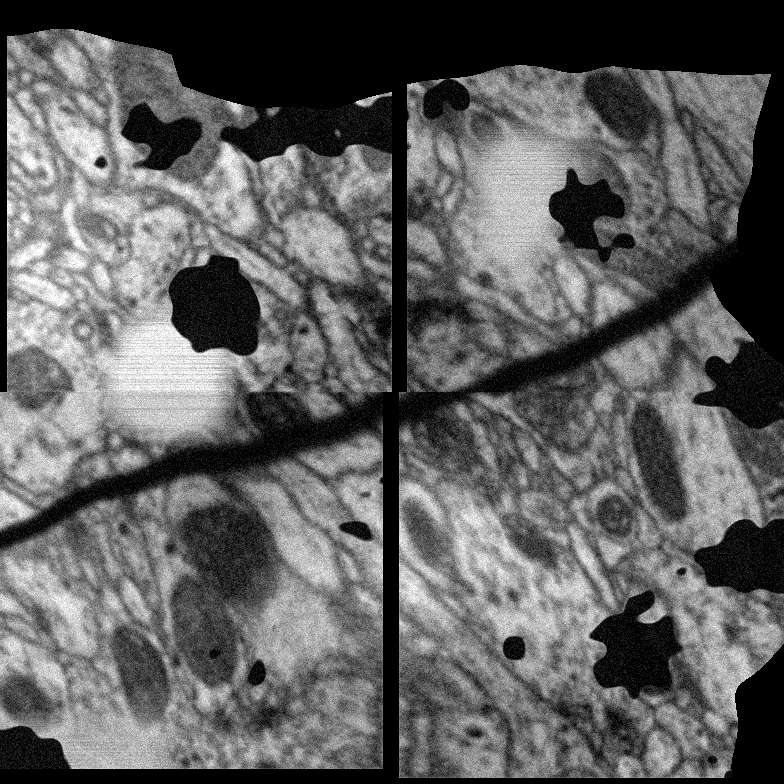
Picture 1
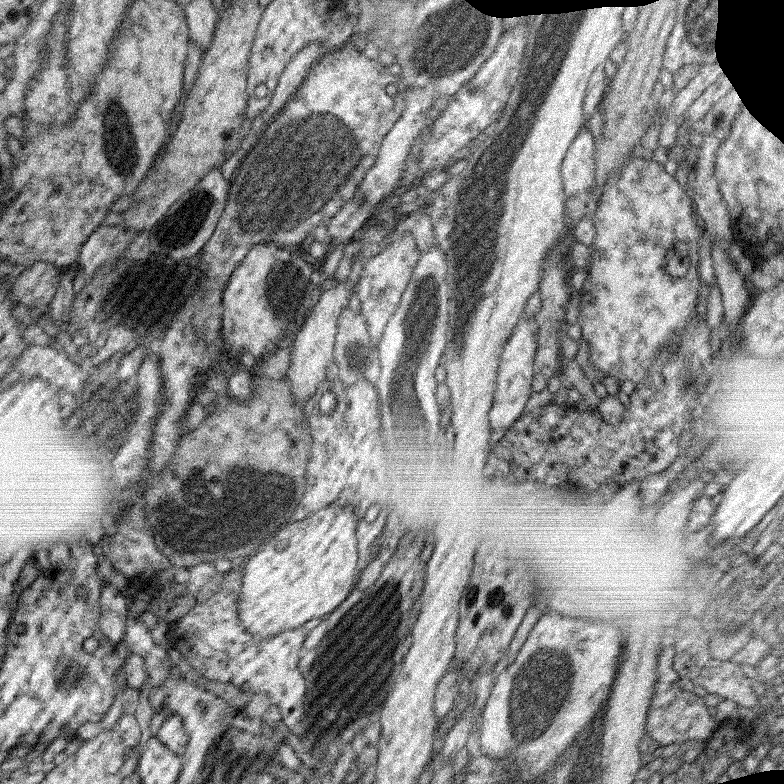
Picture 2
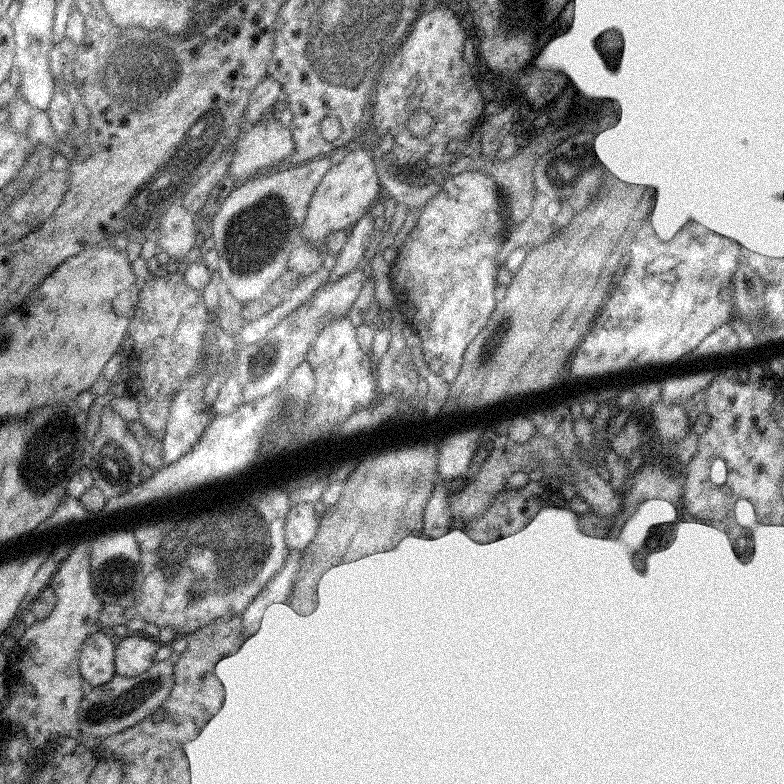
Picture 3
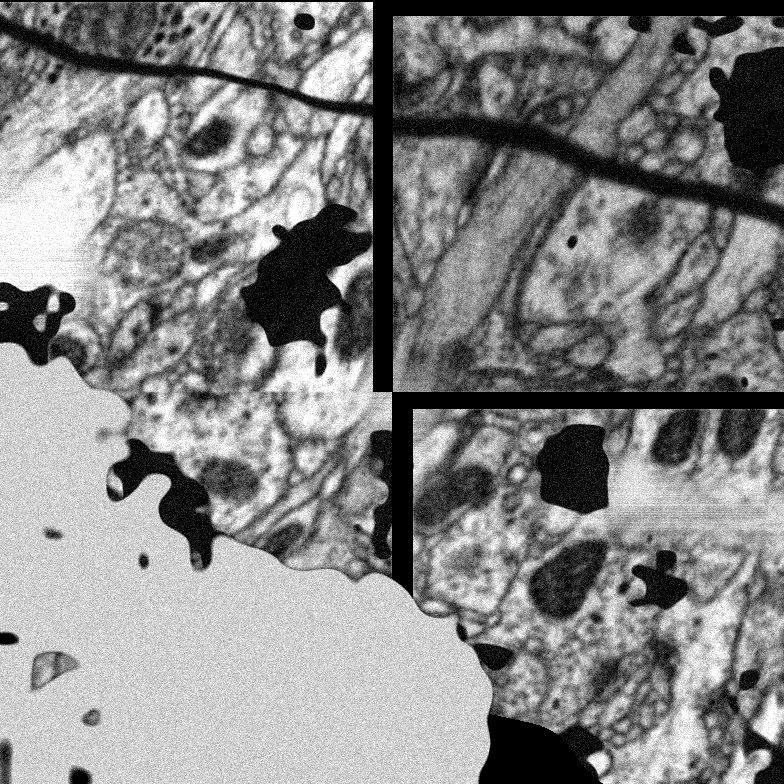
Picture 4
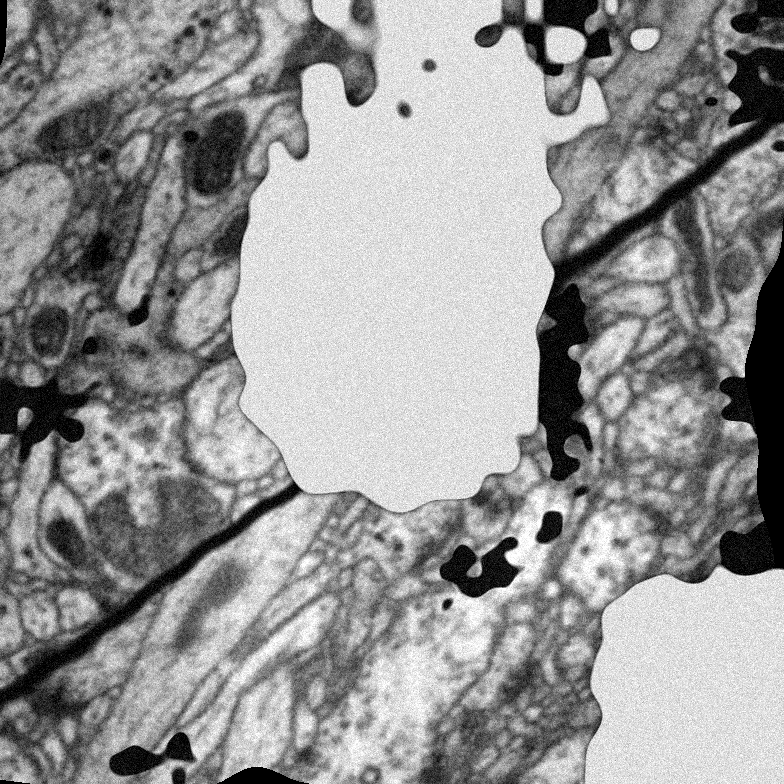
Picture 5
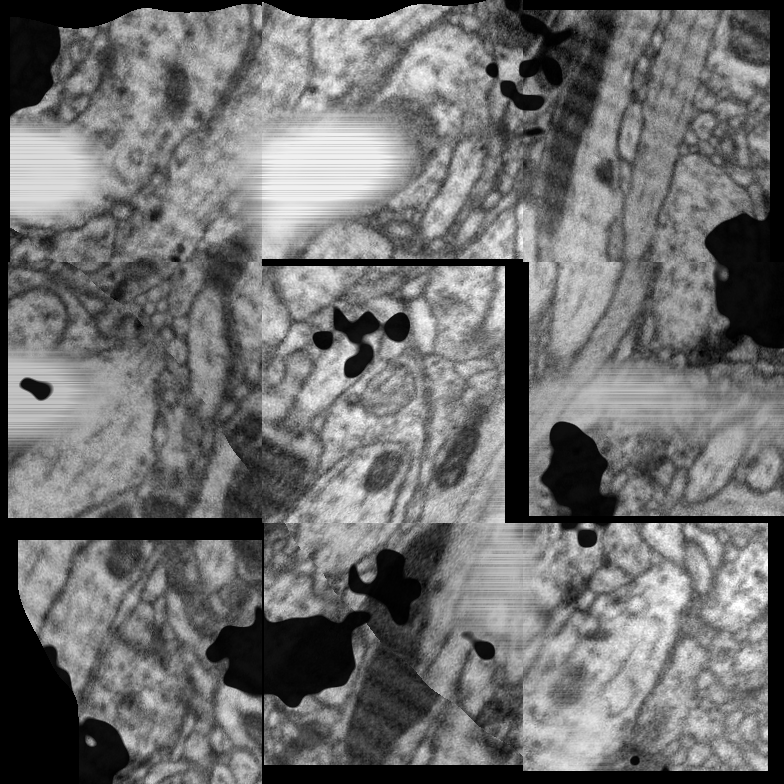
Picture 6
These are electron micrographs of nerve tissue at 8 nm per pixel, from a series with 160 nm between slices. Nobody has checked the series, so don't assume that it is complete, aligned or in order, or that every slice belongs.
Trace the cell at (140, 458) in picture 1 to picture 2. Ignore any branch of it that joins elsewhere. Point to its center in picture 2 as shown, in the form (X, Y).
(779, 320)

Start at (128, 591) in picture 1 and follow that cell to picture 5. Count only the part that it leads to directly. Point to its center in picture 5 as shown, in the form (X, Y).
(524, 472)

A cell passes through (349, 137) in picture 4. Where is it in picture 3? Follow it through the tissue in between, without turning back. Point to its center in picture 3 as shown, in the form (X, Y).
(258, 371)

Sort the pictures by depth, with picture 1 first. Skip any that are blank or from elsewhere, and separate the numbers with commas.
1, 4, 3, 5, 6, 2

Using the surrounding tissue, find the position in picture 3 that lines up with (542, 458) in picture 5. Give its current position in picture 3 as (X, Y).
(619, 510)

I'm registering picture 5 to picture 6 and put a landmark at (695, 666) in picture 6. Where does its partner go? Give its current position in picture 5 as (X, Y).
(545, 627)

